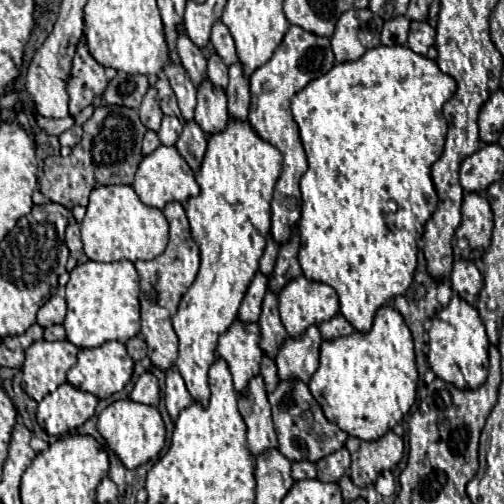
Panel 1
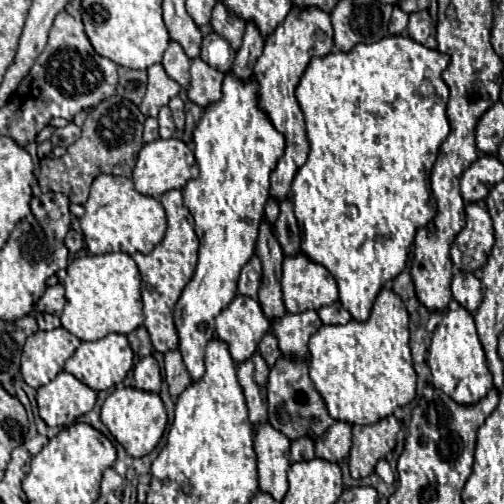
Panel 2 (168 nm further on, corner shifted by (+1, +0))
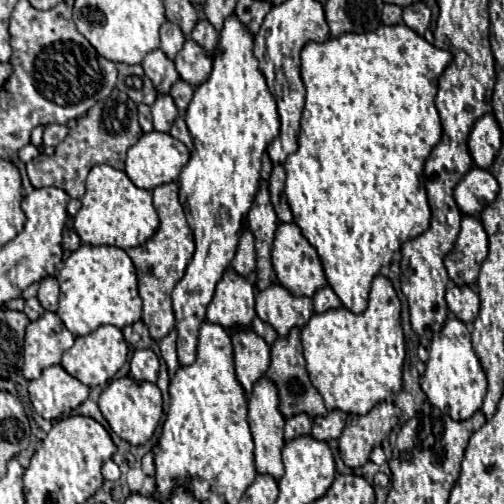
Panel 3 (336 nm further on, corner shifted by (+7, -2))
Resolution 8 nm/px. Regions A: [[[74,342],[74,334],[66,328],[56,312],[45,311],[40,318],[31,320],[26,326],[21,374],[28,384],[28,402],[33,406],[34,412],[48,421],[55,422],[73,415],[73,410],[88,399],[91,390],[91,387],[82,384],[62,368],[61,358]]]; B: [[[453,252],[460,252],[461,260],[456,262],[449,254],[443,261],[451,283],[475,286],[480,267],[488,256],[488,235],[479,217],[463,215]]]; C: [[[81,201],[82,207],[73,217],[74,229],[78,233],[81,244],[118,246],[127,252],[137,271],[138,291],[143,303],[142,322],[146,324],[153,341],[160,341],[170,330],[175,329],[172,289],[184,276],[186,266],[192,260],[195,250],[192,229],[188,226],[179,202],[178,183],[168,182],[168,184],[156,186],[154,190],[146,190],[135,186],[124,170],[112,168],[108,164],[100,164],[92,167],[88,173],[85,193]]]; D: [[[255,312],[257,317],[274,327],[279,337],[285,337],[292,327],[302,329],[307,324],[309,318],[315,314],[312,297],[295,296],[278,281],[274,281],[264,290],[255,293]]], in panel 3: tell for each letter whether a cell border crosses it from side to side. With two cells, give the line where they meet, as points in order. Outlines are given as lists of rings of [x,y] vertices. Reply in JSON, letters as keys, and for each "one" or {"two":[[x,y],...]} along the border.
{"A":{"two":[[60,364],[48,365],[38,377],[29,379],[26,382]]},"B":"one","C":{"two":[[151,190],[153,208],[158,217],[158,226],[152,235],[142,243],[124,250]]},"D":"one"}

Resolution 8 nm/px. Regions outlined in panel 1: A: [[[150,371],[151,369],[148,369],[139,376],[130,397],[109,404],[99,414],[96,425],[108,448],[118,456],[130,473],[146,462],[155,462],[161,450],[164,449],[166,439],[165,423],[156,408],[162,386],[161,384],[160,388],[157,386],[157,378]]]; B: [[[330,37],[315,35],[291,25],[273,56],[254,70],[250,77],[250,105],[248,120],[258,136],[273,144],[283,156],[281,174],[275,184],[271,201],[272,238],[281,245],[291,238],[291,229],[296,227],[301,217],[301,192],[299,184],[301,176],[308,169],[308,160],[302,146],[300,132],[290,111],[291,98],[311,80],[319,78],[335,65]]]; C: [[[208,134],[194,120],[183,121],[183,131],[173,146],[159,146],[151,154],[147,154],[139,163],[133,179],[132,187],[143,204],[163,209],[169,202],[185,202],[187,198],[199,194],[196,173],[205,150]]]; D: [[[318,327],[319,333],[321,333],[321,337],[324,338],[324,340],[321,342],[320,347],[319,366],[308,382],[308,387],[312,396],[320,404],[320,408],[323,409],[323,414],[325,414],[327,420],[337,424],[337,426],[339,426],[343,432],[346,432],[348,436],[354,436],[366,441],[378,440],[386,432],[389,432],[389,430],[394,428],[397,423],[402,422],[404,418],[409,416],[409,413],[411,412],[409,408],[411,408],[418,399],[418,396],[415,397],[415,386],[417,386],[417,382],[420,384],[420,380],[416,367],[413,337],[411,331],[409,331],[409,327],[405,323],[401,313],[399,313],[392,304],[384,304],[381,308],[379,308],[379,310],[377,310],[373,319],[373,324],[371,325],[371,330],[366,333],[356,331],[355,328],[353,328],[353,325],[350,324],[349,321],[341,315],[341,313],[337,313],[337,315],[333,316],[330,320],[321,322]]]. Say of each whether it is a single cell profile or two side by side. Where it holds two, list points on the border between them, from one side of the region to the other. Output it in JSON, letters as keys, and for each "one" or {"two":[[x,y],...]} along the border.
{"A":{"two":[[130,396],[135,401],[155,407]]},"B":"one","C":{"two":[[174,144],[174,147],[194,172]]},"D":{"two":[[356,331],[340,336],[324,340]]}}

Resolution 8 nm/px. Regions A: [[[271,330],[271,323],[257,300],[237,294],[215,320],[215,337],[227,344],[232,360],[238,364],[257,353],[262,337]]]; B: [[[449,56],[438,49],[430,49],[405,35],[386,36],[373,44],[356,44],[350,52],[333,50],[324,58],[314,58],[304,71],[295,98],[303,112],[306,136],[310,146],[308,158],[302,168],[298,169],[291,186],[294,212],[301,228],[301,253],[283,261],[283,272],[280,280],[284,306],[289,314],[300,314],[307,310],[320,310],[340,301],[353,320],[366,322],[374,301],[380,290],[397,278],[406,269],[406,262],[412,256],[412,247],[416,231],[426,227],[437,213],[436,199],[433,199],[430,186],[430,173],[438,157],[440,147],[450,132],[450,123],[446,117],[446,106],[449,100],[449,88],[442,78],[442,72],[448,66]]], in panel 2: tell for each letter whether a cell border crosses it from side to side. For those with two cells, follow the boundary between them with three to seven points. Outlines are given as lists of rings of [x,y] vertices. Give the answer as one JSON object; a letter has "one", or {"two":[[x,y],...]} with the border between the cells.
{"A":"one","B":{"two":[[301,253],[312,261],[319,263],[335,279],[339,300]]}}

